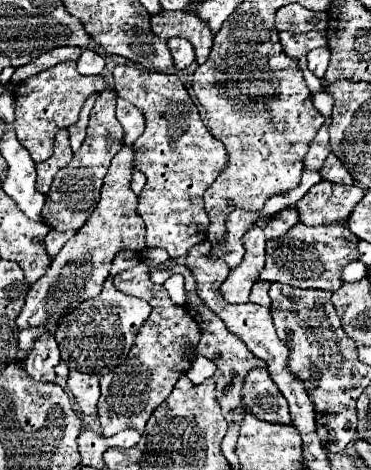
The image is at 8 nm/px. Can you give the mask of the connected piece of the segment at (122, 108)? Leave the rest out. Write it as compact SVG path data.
M125 99L116 100L115 115L117 121L123 125L123 131L125 131L125 145L133 145L135 139L143 133L145 129L145 119L143 119L143 113L131 105L129 101Z

